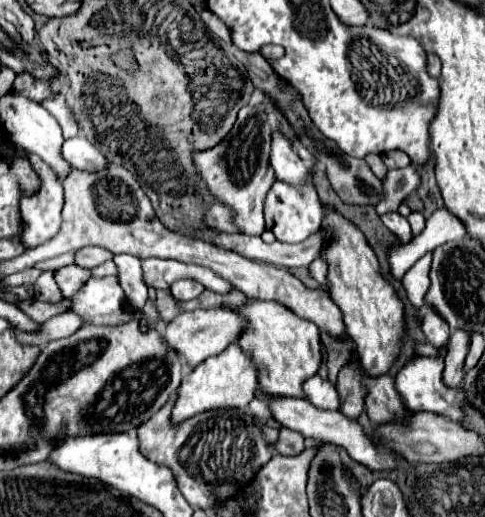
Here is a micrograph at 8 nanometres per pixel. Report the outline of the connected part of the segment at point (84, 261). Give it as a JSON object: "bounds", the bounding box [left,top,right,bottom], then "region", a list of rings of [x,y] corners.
{"bounds":[75,247,113,269],"region":[[[83,247],[75,253],[75,265],[83,269],[93,269],[109,259],[113,259],[113,255],[103,247]]]}

